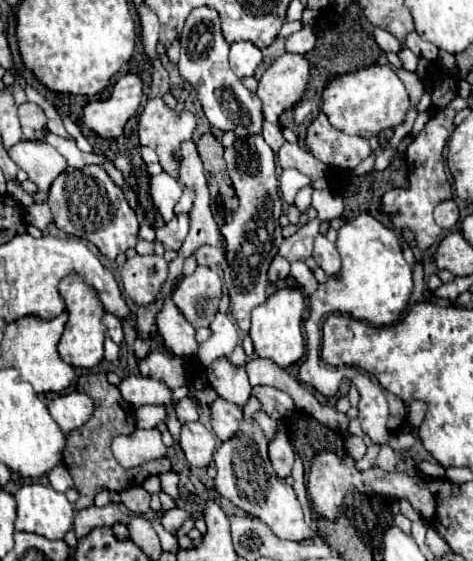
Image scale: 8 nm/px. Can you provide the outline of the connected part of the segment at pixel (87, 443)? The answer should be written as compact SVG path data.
M91 372L91 374L81 374L77 380L77 392L87 394L93 398L95 402L95 410L93 416L87 420L87 424L83 424L81 428L73 430L67 438L67 450L65 450L65 466L75 482L75 488L79 490L79 500L75 502L75 508L83 510L87 506L93 504L93 496L101 490L113 490L113 492L123 492L125 488L131 486L141 486L145 482L147 476L151 474L163 474L171 470L171 462L167 458L161 460L151 460L149 464L143 464L139 468L131 468L125 470L117 464L117 460L113 460L111 454L111 440L113 436L119 434L129 434L135 428L135 408L123 400L121 392L117 386L107 382L107 376L101 372Z

